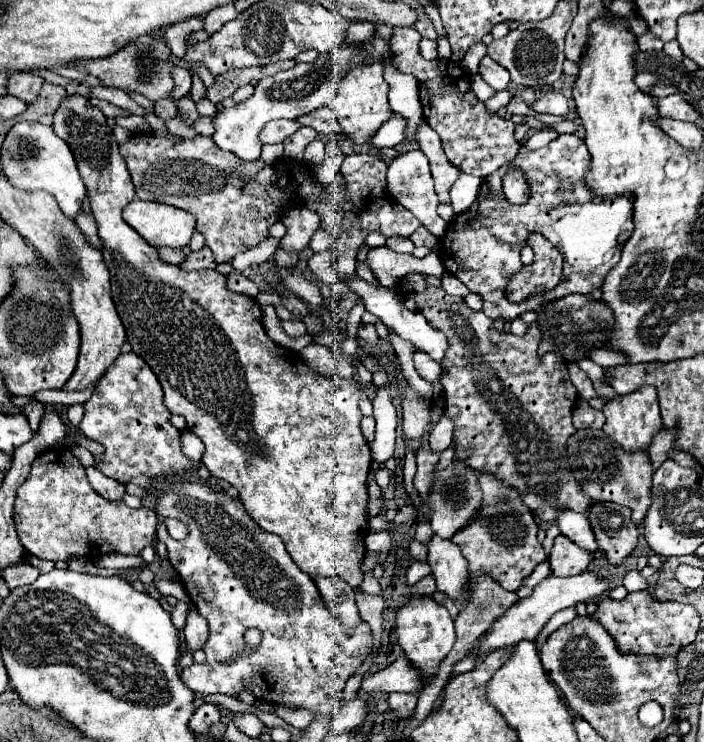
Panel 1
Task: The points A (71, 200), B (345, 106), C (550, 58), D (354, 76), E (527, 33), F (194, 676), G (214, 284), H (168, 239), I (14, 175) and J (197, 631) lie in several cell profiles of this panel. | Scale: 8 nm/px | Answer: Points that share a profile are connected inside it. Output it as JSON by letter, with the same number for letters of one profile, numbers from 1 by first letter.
{"A":1,"B":2,"C":3,"D":2,"E":3,"F":4,"G":5,"H":6,"I":1,"J":7}

